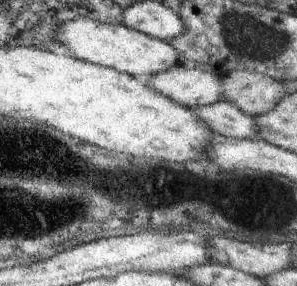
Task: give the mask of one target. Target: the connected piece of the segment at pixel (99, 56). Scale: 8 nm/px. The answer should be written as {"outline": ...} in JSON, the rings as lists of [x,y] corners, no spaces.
{"outline":[[[79,18],[75,22],[65,22],[57,32],[55,40],[64,44],[79,60],[111,67],[120,73],[127,73],[140,79],[165,71],[166,68],[171,68],[180,62],[176,48],[167,41],[147,36],[117,21],[102,23],[90,18]]]}

